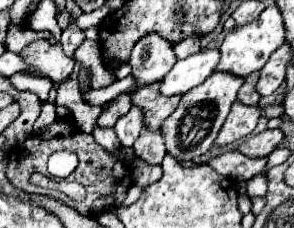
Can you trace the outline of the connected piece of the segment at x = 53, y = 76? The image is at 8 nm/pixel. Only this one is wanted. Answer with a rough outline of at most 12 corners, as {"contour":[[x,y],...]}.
{"contour":[[32,42],[20,52],[26,64],[54,84],[74,70],[62,46]]}

